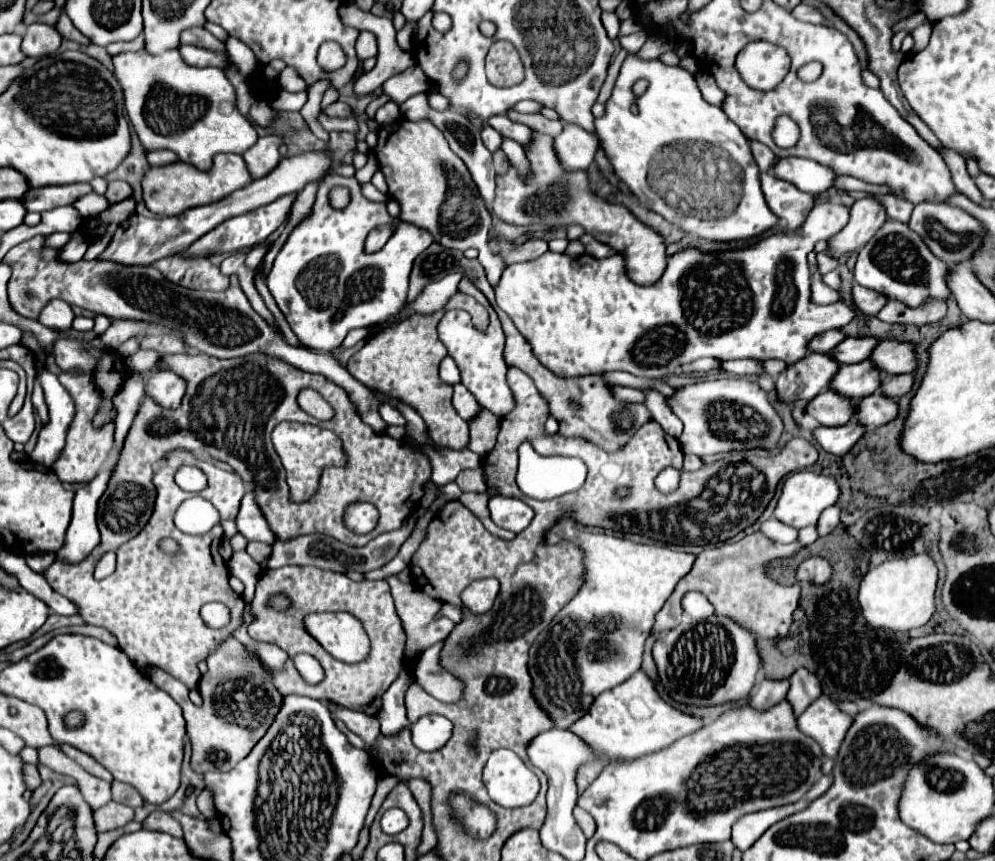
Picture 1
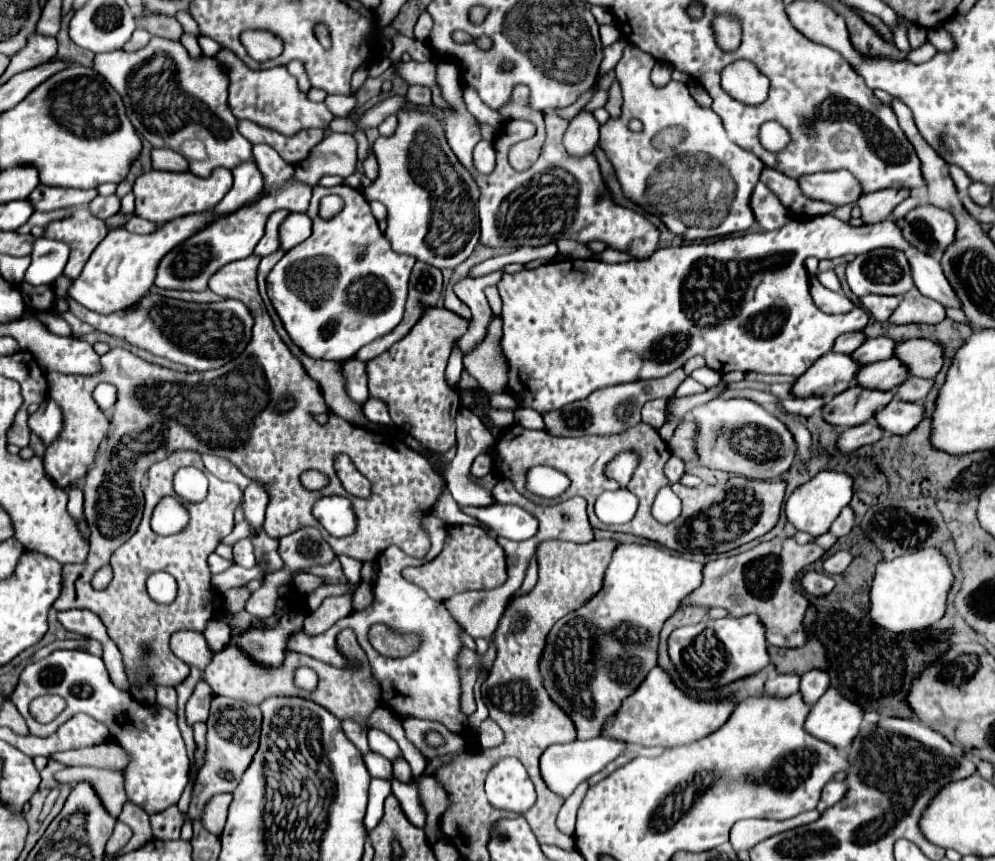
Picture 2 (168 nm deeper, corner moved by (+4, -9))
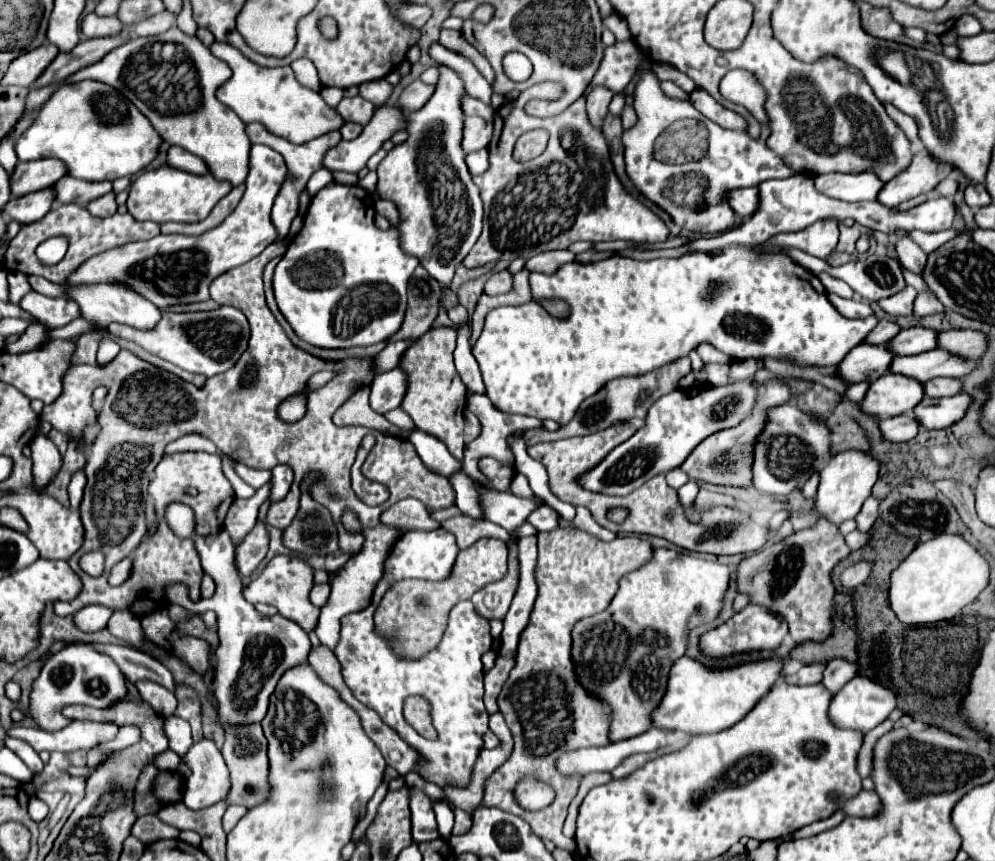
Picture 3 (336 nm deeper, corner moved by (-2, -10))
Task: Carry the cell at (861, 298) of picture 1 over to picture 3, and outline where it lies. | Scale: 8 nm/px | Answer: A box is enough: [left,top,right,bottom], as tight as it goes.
[879,287,917,315]

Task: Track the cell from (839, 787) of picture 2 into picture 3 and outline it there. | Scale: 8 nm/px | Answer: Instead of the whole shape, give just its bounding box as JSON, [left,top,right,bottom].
[843,791,881,817]

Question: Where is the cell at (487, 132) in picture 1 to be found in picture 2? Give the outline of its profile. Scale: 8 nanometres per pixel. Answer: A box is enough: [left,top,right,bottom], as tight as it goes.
[473,140,495,174]

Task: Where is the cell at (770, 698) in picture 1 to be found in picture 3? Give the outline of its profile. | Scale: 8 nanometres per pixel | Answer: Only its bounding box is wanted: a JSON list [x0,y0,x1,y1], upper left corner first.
[785,663,823,685]

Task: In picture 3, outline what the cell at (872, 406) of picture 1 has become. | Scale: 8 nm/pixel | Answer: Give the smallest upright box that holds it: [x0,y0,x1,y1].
[915,393,973,429]

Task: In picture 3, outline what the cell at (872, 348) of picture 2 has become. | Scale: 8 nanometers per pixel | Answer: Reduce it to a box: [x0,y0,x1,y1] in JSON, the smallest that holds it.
[889,325,939,355]

